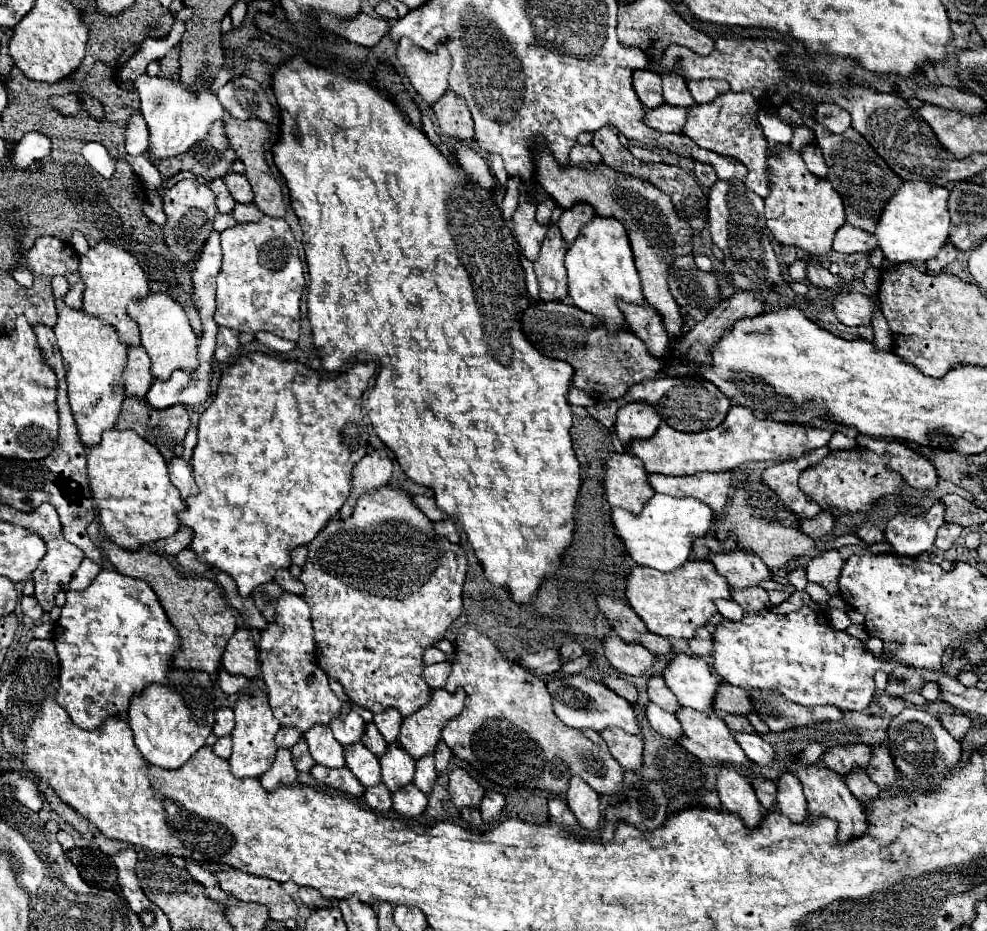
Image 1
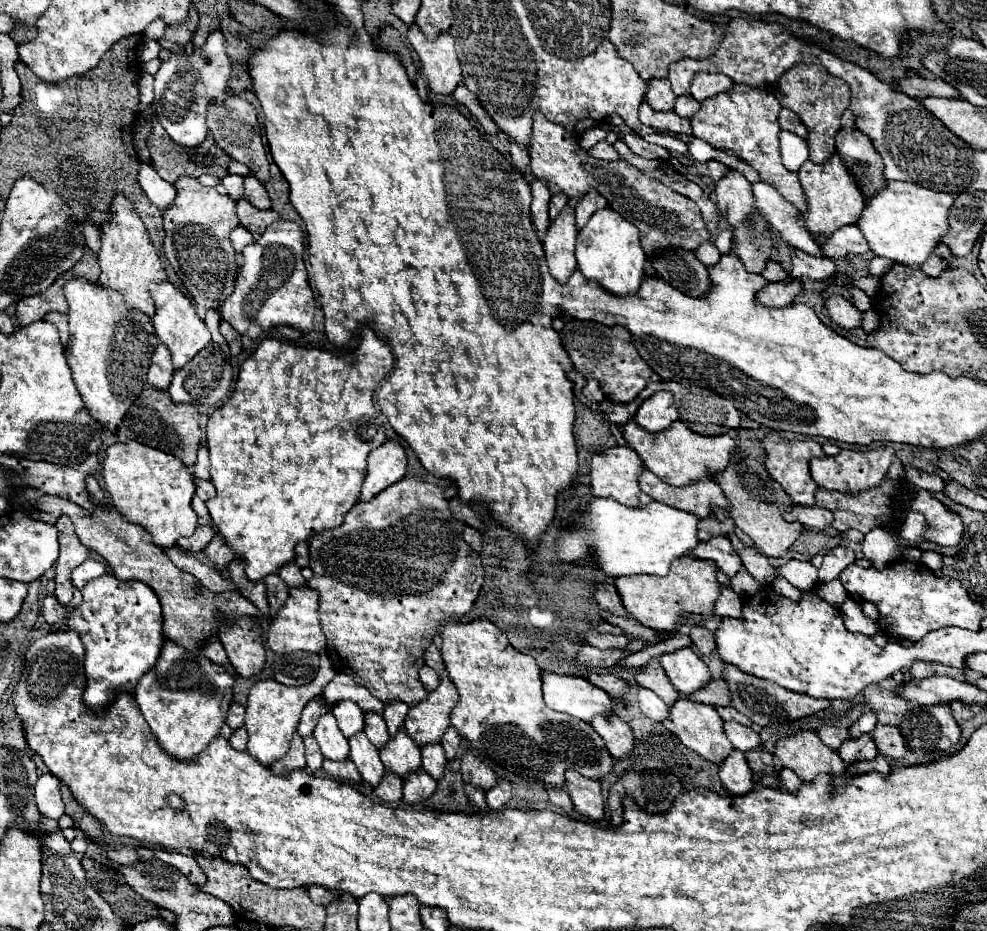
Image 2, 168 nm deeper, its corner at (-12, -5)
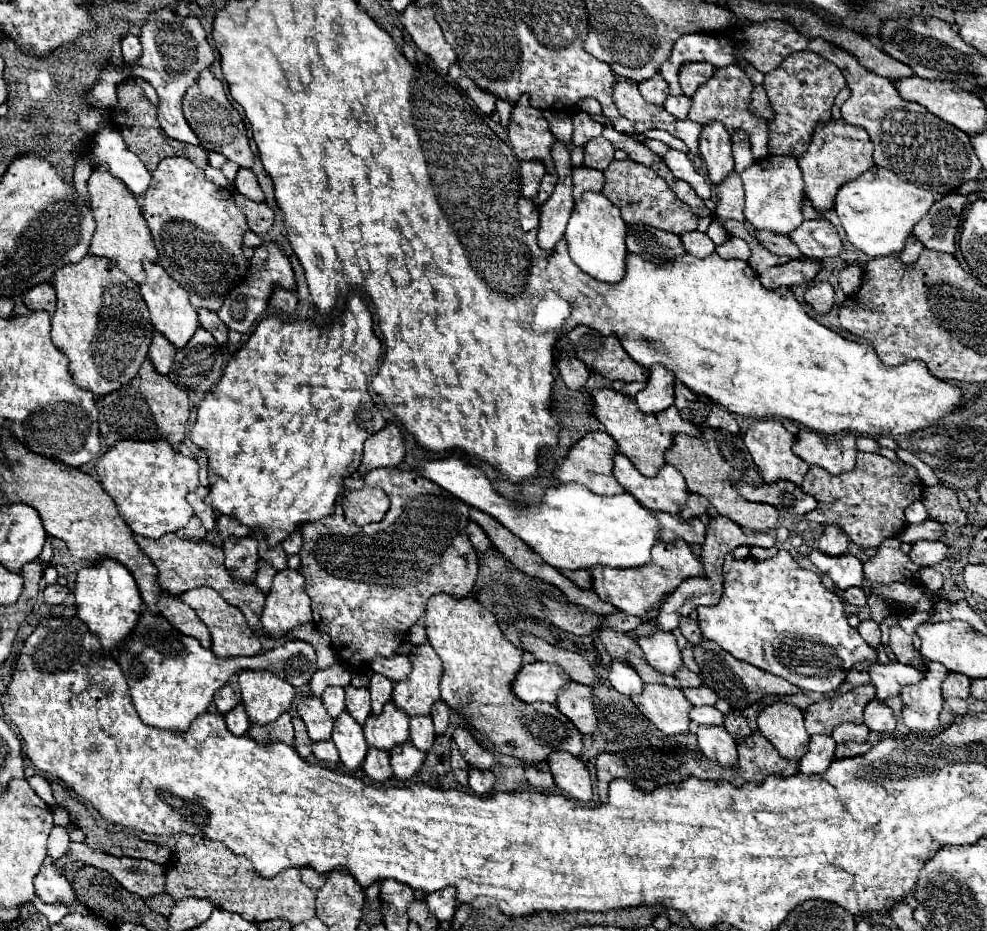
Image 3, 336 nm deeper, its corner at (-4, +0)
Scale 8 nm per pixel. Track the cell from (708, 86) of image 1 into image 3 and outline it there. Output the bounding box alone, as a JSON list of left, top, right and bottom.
[679,63,715,97]

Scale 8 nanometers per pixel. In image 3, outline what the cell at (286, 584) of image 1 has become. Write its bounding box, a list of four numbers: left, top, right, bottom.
[259,539,287,571]

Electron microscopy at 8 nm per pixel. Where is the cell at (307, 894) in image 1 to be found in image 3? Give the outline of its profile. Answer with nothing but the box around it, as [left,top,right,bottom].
[301,869,327,889]

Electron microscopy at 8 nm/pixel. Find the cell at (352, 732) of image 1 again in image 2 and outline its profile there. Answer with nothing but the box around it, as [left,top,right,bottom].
[331,700,363,738]

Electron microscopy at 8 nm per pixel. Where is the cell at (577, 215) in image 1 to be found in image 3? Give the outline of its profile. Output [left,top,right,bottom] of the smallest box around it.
[573,167,605,201]

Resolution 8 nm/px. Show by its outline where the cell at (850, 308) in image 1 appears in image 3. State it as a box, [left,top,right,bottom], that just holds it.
[805,283,833,313]

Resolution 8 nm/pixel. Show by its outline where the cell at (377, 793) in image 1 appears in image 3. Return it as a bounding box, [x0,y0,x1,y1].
[363,749,393,783]

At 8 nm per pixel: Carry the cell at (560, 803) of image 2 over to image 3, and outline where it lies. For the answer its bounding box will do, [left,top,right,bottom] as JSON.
[525,765,555,791]

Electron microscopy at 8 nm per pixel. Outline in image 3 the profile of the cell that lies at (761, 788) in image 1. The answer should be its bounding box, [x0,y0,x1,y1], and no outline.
[725,711,753,741]

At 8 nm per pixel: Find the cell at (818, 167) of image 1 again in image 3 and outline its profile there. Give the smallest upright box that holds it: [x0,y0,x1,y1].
[763,53,845,157]

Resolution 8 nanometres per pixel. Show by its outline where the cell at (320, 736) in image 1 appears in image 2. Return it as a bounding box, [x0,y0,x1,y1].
[313,712,349,760]

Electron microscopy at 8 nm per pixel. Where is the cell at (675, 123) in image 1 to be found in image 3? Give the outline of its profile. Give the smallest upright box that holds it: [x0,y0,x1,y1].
[615,77,675,123]

